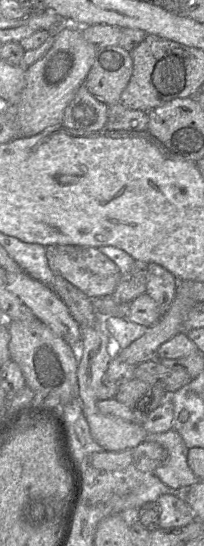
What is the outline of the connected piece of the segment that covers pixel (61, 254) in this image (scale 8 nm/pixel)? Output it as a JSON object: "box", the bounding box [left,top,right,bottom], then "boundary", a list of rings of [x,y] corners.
{"box":[46,245,122,299],"boundary":[[[51,245],[46,247],[48,265],[59,275],[83,292],[90,299],[111,296],[122,278],[122,274],[109,257],[98,248],[76,245]]]}

